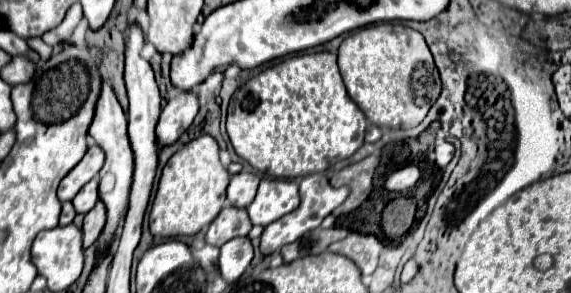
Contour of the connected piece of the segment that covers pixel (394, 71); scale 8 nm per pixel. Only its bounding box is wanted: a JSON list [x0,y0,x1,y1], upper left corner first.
[339,22,441,128]

